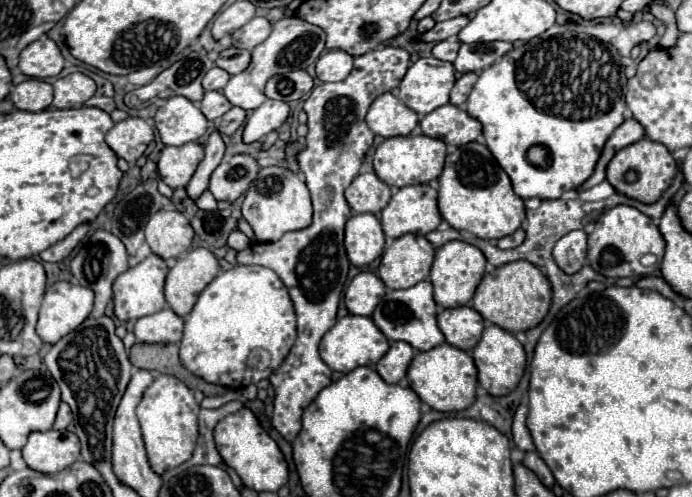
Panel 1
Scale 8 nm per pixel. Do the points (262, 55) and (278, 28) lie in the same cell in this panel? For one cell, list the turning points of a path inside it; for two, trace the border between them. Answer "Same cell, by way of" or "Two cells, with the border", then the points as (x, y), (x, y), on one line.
Same cell, by way of (272, 45)

